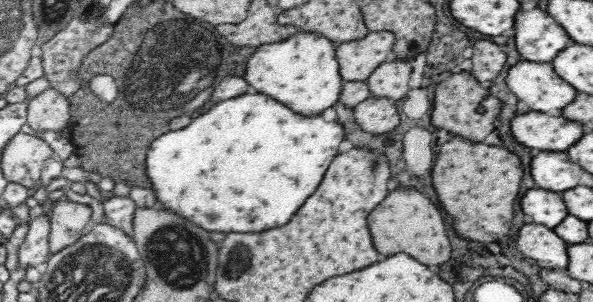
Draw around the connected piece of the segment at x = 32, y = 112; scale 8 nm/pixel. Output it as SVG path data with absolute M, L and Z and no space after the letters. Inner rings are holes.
M47 89L43 95L39 95L28 101L27 107L27 125L33 131L60 131L63 130L70 121L71 103L69 98L60 95L53 89Z

